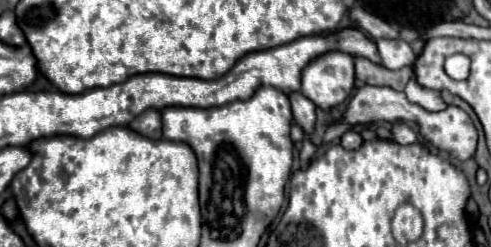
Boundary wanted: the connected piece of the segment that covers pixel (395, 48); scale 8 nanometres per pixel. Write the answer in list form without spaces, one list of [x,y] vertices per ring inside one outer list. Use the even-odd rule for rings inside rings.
[[[381,38],[381,40],[377,40],[377,46],[379,46],[381,62],[389,70],[399,70],[399,68],[405,68],[405,66],[413,66],[413,62],[415,62],[415,54],[413,54],[411,46],[401,38],[399,40]]]

